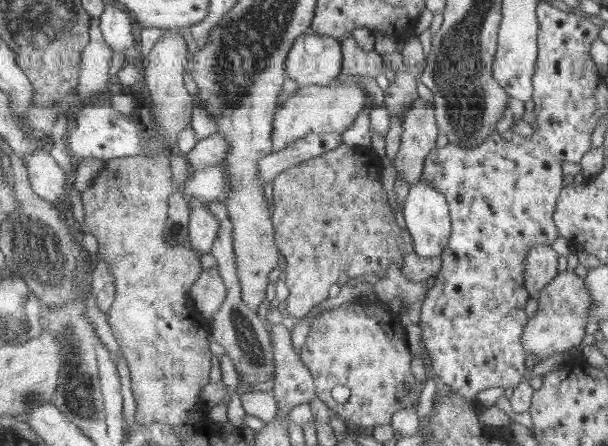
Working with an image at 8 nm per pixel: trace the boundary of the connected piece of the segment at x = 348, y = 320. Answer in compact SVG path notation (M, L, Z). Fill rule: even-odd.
M365 298L354 299L350 303L344 303L338 308L320 312L311 323L306 341L301 349L303 363L314 377L317 396L331 409L334 415L343 421L349 421L360 426L384 426L392 424L394 414L402 409L408 409L420 398L420 392L424 388L424 382L414 378L412 374L412 354L406 342L406 329L400 322L400 314L391 309L389 302L382 299L367 300ZM410 384L410 394L404 396L402 388ZM336 386L347 386L350 390L349 399L340 403L334 400L332 392Z

